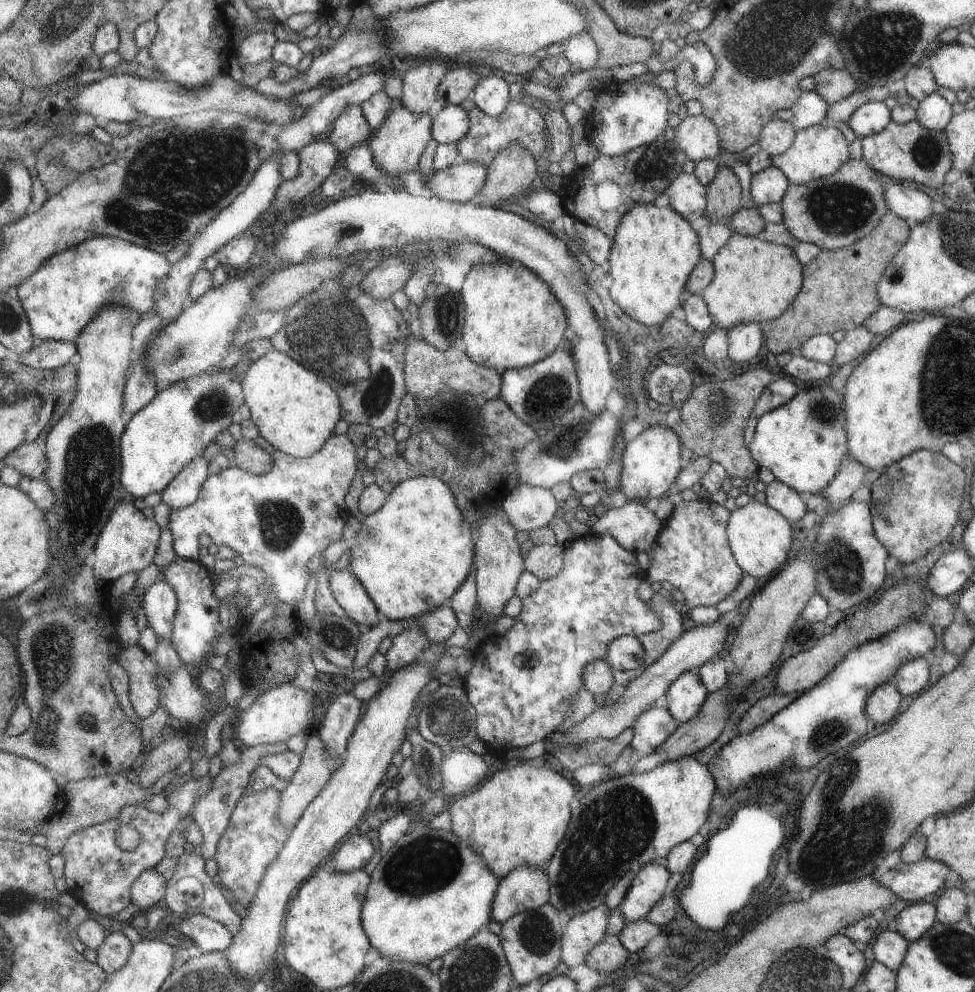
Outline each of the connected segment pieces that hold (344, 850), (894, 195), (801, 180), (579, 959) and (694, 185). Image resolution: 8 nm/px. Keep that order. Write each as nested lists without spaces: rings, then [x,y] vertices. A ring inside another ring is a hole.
[[[368,826],[360,836],[353,836],[333,854],[329,868],[336,873],[363,870],[376,854],[376,838]]]
[[[885,179],[883,198],[889,211],[906,220],[910,229],[927,220],[934,212],[934,203],[928,194],[895,180]]]
[[[827,122],[819,123],[810,126],[805,130],[798,131],[792,146],[790,146],[783,154],[774,156],[772,158],[772,165],[777,167],[786,176],[786,179],[790,184],[807,184],[808,182],[834,175],[850,159],[849,145],[850,144],[846,141],[846,138],[844,138],[843,133],[835,124]]]
[[[605,903],[594,909],[578,913],[564,922],[561,935],[561,962],[569,968],[585,963],[585,955],[599,944],[607,934],[611,910]]]
[[[681,173],[673,179],[664,196],[670,201],[669,208],[688,222],[695,222],[705,215],[707,188],[693,173]]]

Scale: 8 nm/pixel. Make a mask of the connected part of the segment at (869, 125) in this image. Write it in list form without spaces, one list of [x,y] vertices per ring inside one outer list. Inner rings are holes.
[[[869,101],[860,106],[847,123],[857,135],[868,137],[876,135],[891,122],[891,113],[883,101]]]

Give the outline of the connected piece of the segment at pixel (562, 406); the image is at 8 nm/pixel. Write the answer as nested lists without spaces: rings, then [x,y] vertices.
[[[559,349],[530,367],[512,369],[503,376],[504,384],[500,398],[511,406],[516,416],[539,433],[566,420],[570,410],[579,401],[575,361],[570,353]]]

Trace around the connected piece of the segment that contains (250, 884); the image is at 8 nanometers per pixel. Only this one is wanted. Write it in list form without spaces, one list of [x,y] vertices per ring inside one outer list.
[[[271,787],[245,795],[238,804],[228,831],[219,843],[216,860],[219,865],[221,883],[232,891],[237,901],[248,909],[255,900],[268,868],[271,868],[271,865],[278,859],[293,834],[294,829],[284,827],[277,820],[282,793]]]

